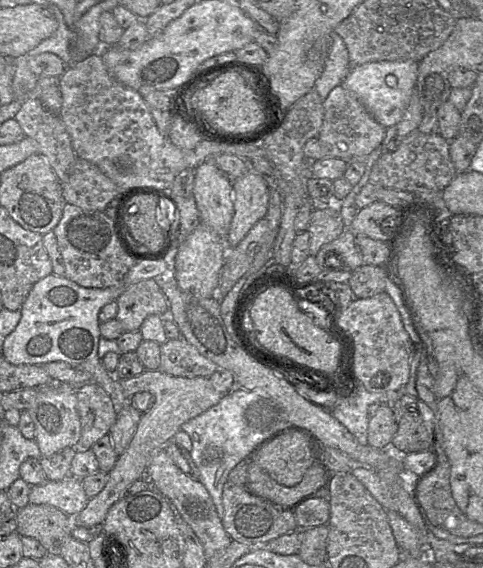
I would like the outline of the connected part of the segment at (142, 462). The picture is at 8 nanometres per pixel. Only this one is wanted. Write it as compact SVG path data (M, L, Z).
M159 369L145 370L139 376L119 381L119 385L125 401L129 401L136 393L150 392L154 395L155 402L148 412L141 414L131 442L108 473L105 487L98 495L88 500L83 510L73 518L74 524L86 527L103 524L111 506L124 497L124 491L135 481L145 478L153 455L174 439L185 422L216 405L224 396L215 390L207 377L175 377Z

